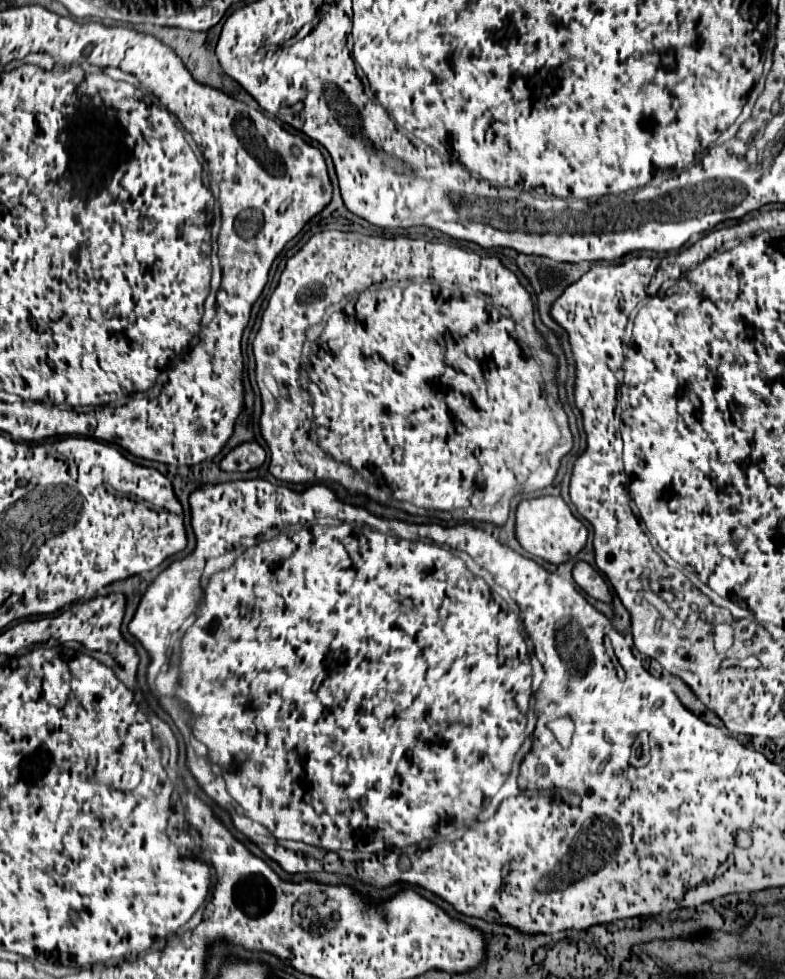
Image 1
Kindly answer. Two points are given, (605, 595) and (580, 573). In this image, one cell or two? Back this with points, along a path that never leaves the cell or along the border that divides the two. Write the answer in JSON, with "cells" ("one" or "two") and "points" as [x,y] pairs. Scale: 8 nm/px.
{"cells":"one","points":[[591,584]]}

